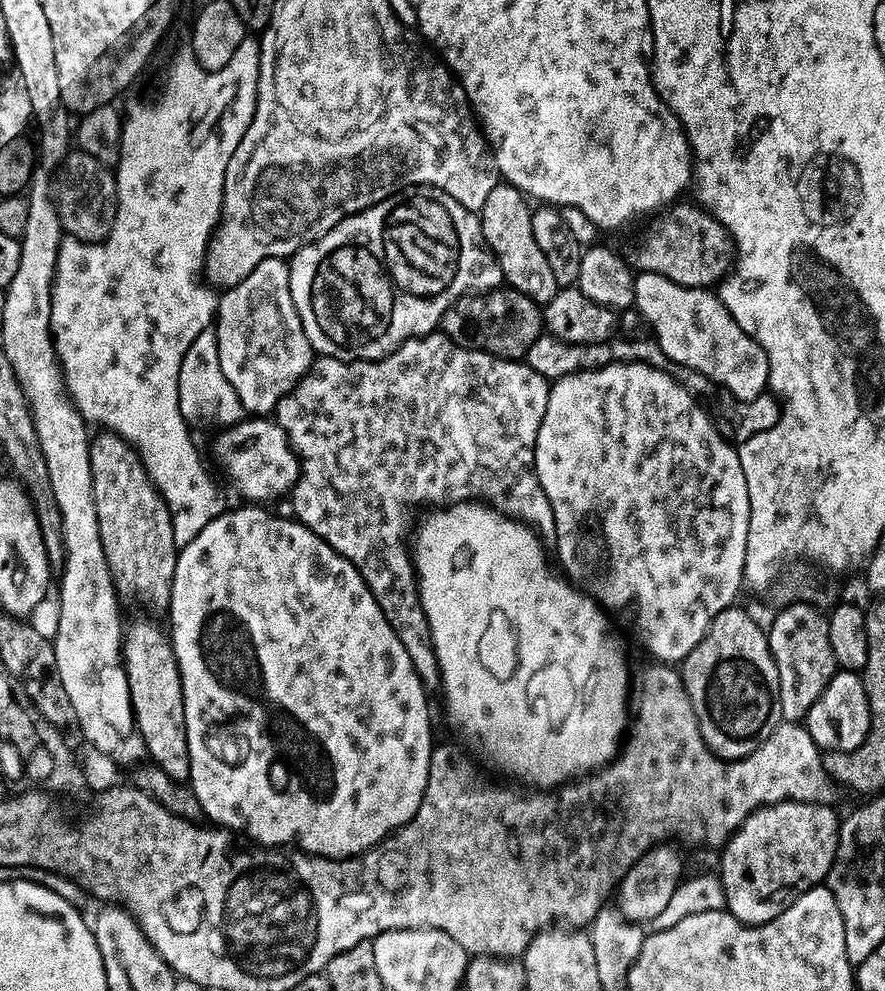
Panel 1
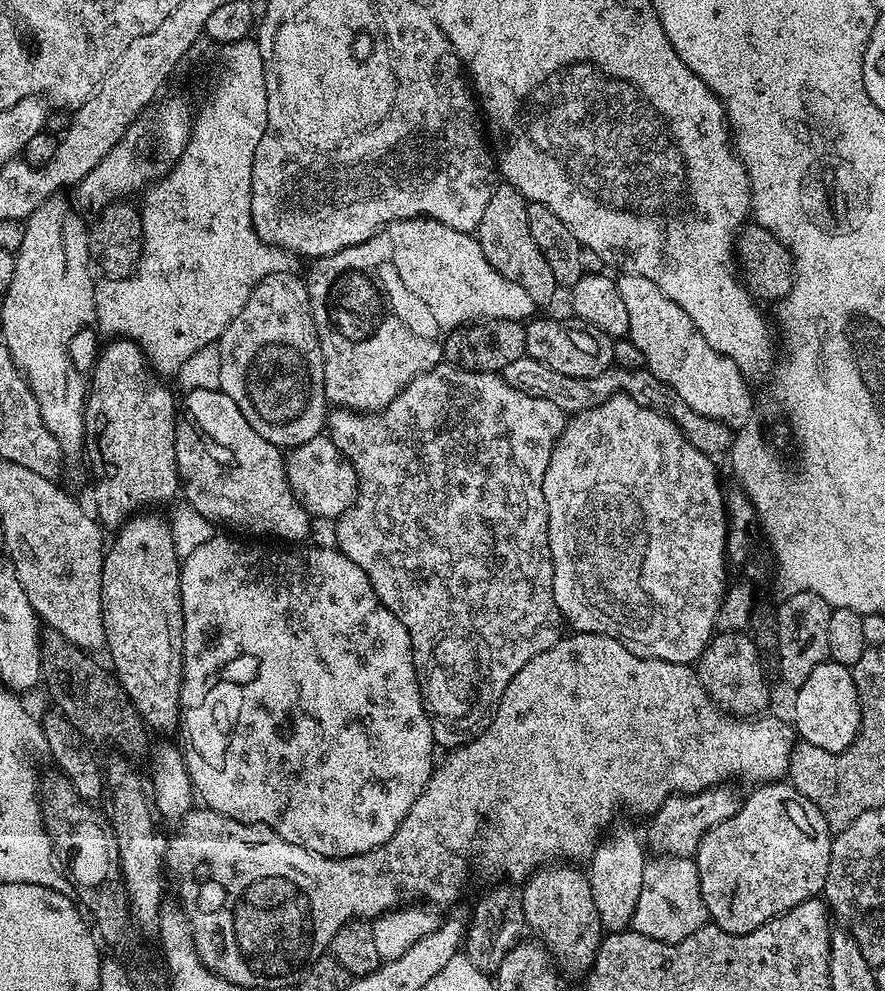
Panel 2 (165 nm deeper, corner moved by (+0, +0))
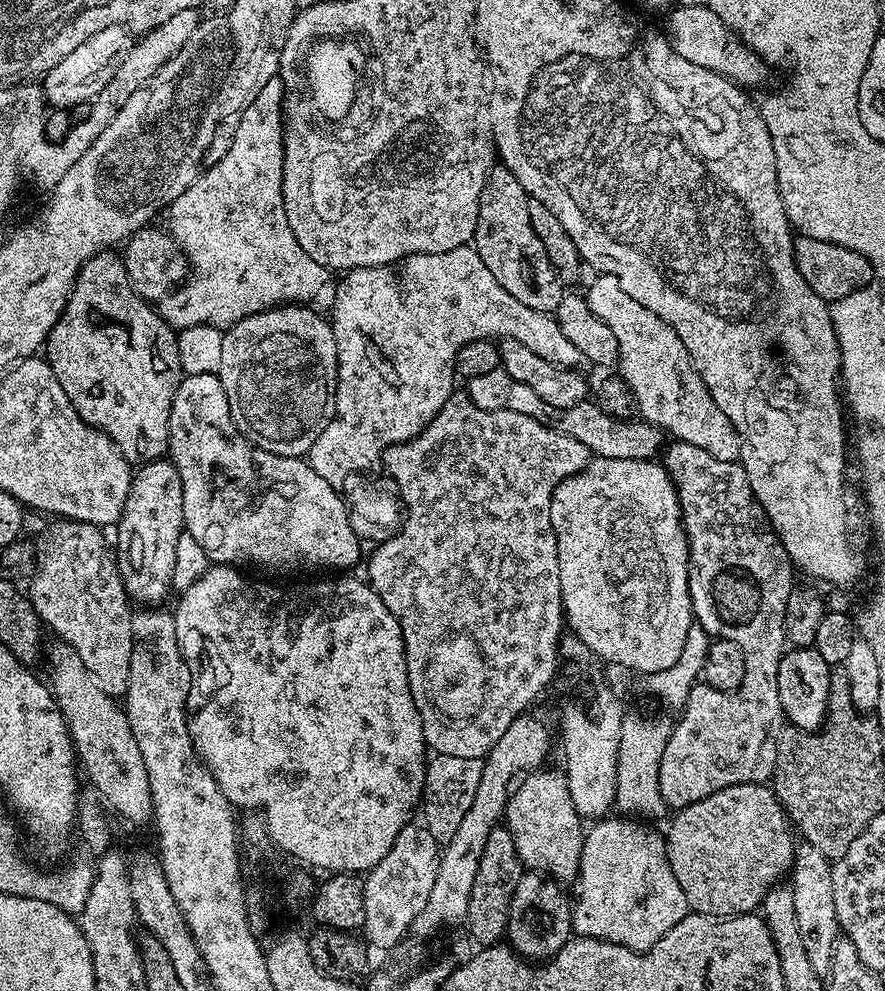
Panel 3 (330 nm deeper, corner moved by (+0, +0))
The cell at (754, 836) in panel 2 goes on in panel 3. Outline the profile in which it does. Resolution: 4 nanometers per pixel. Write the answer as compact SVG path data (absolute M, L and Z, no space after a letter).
M767 783L726 786L710 794L710 798L702 798L679 809L673 816L676 817L666 831L668 861L670 870L674 870L674 878L678 878L678 886L682 886L682 894L686 894L691 911L721 918L755 913L761 907L764 895L777 887L783 876L785 879L791 873L798 855L794 825Z

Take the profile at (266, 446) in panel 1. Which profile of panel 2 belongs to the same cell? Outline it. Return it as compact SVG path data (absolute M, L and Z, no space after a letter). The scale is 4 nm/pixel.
M321 434L302 442L287 453L284 469L292 487L292 493L300 505L313 517L325 516L335 521L346 510L350 510L360 492L360 480L350 461L334 446L332 437Z

